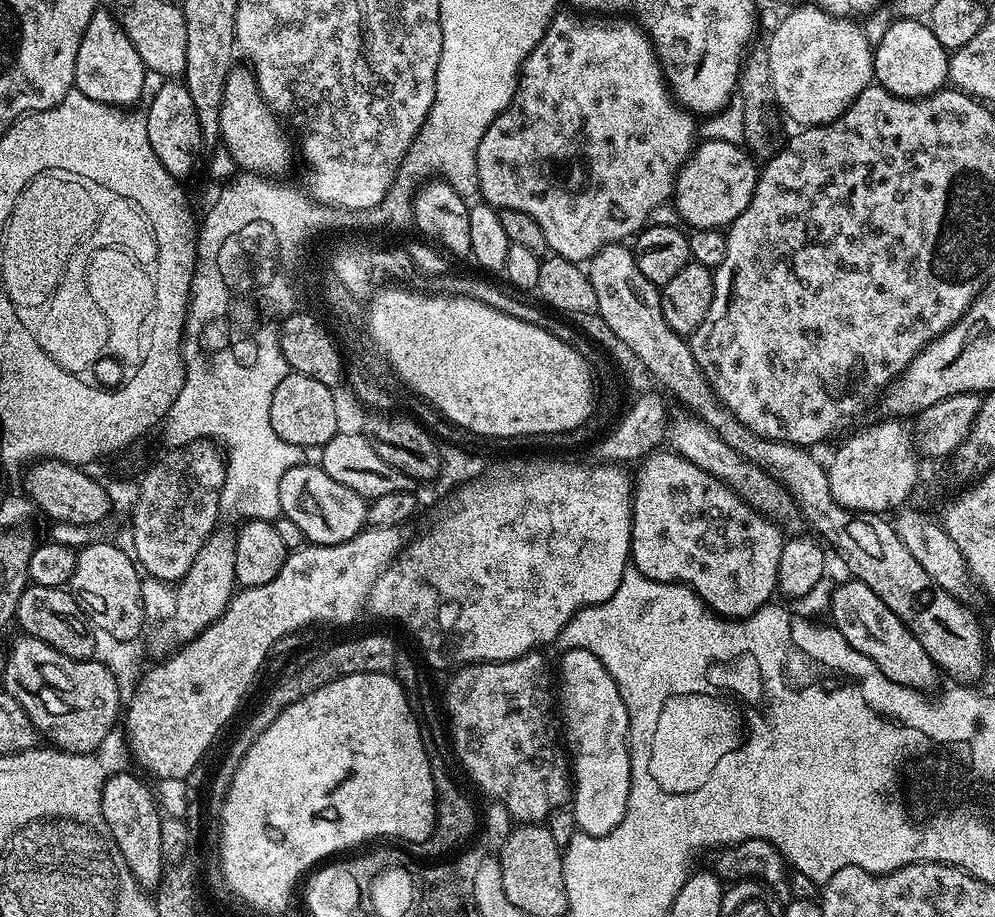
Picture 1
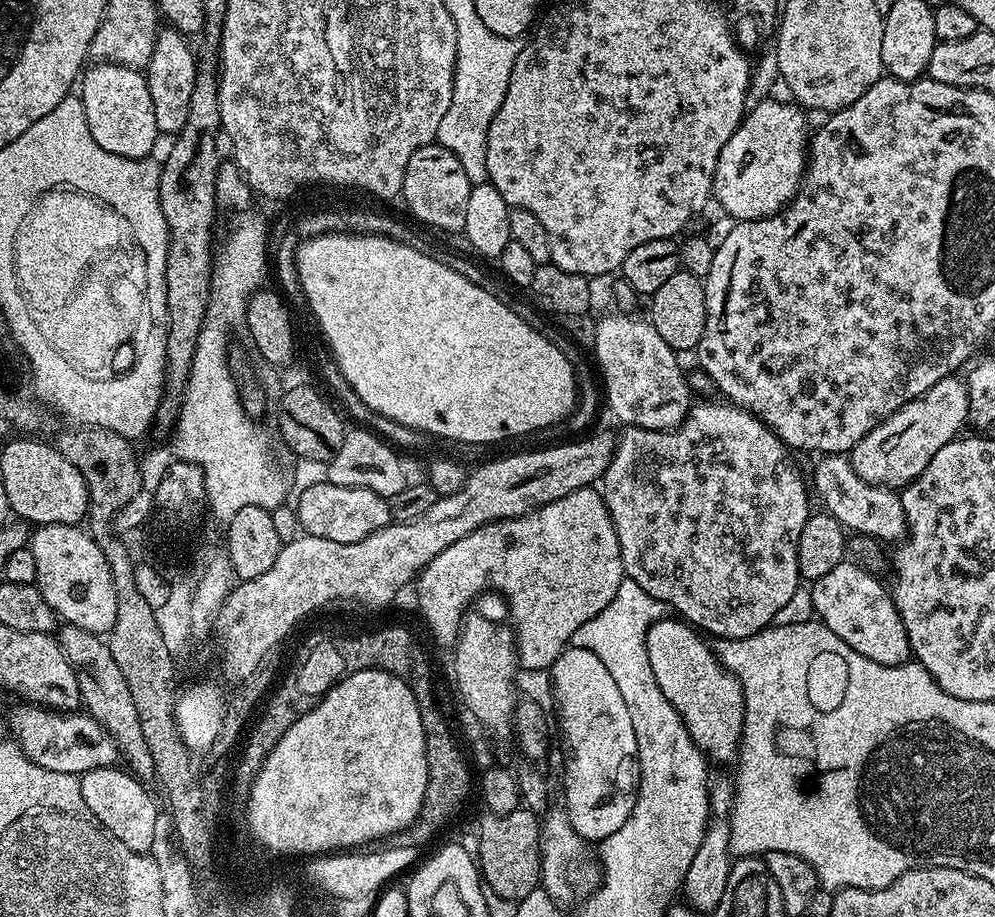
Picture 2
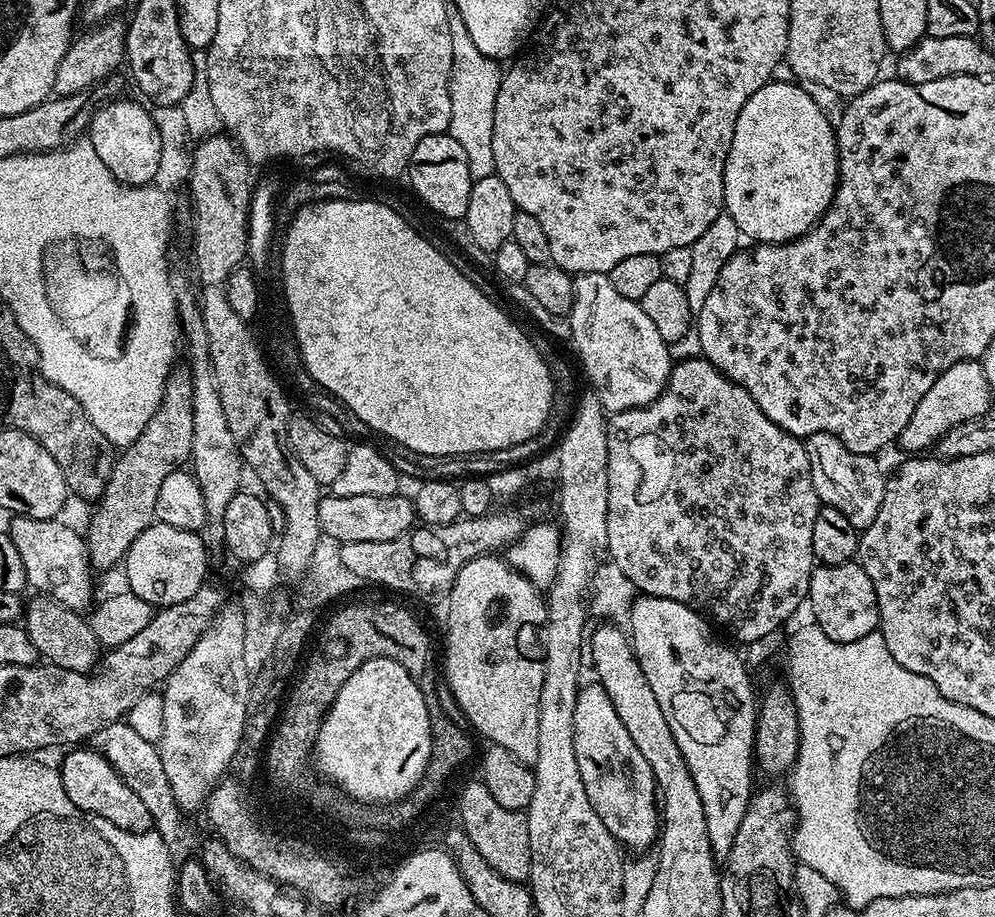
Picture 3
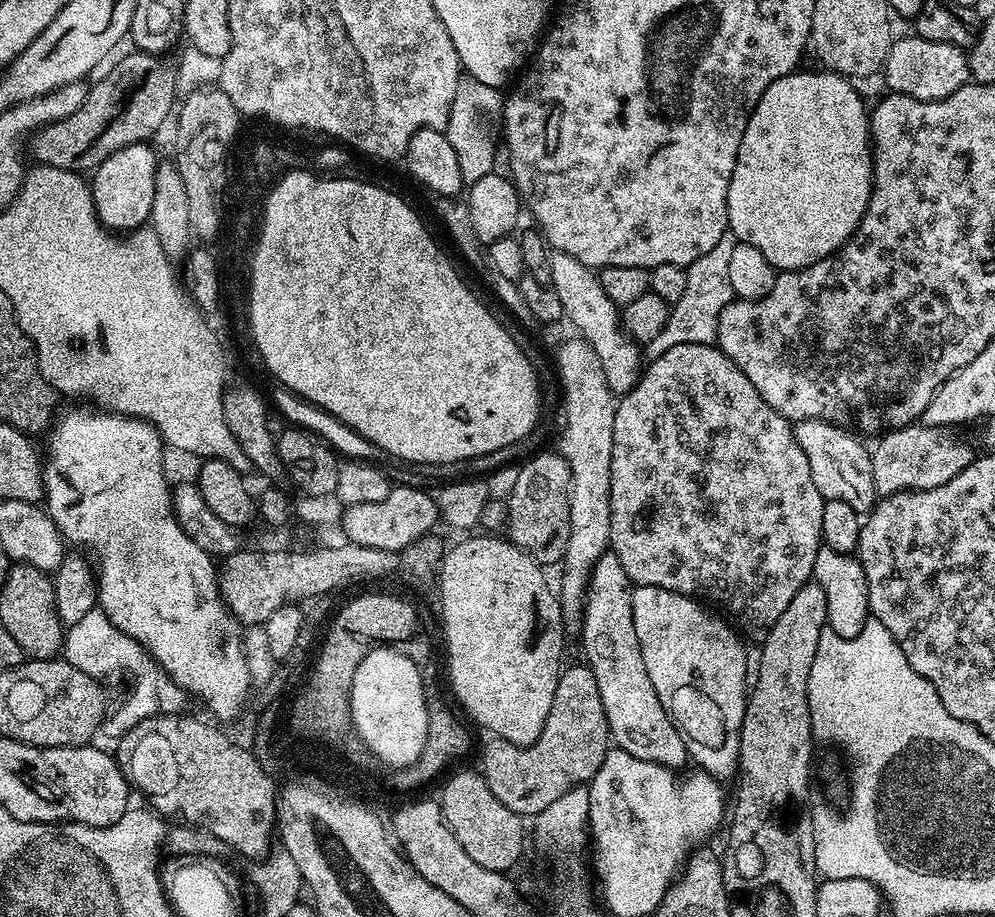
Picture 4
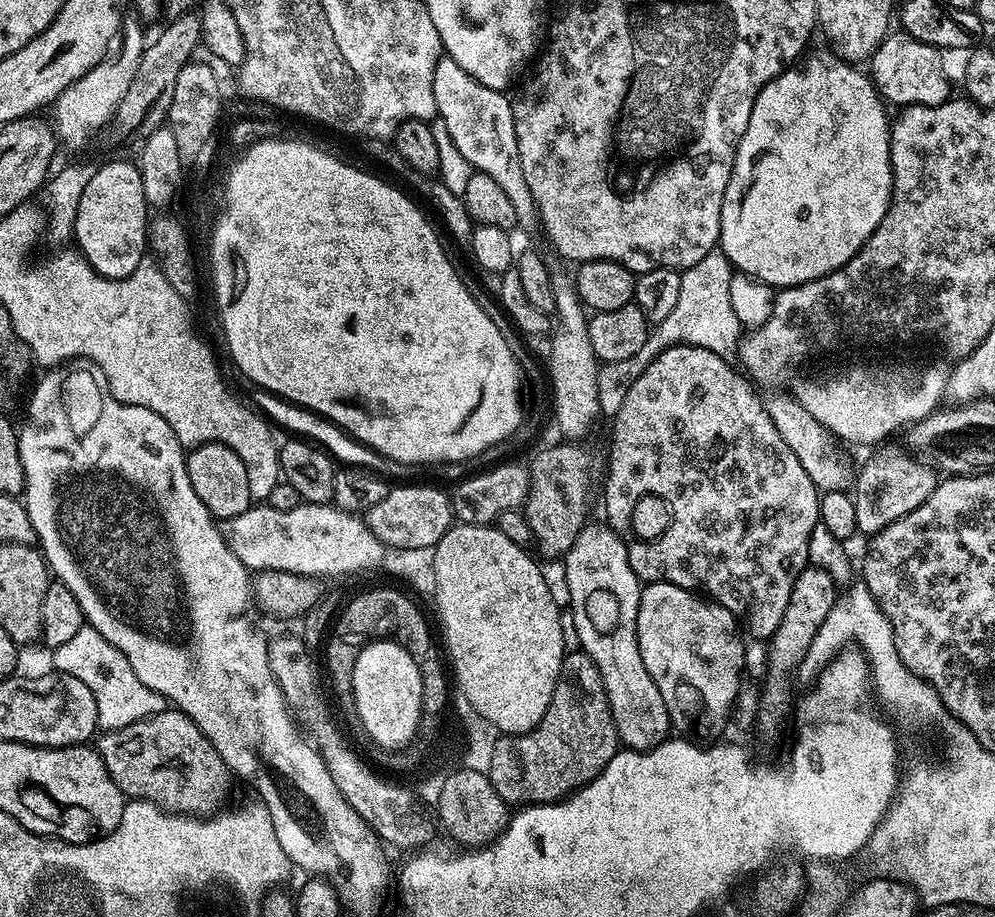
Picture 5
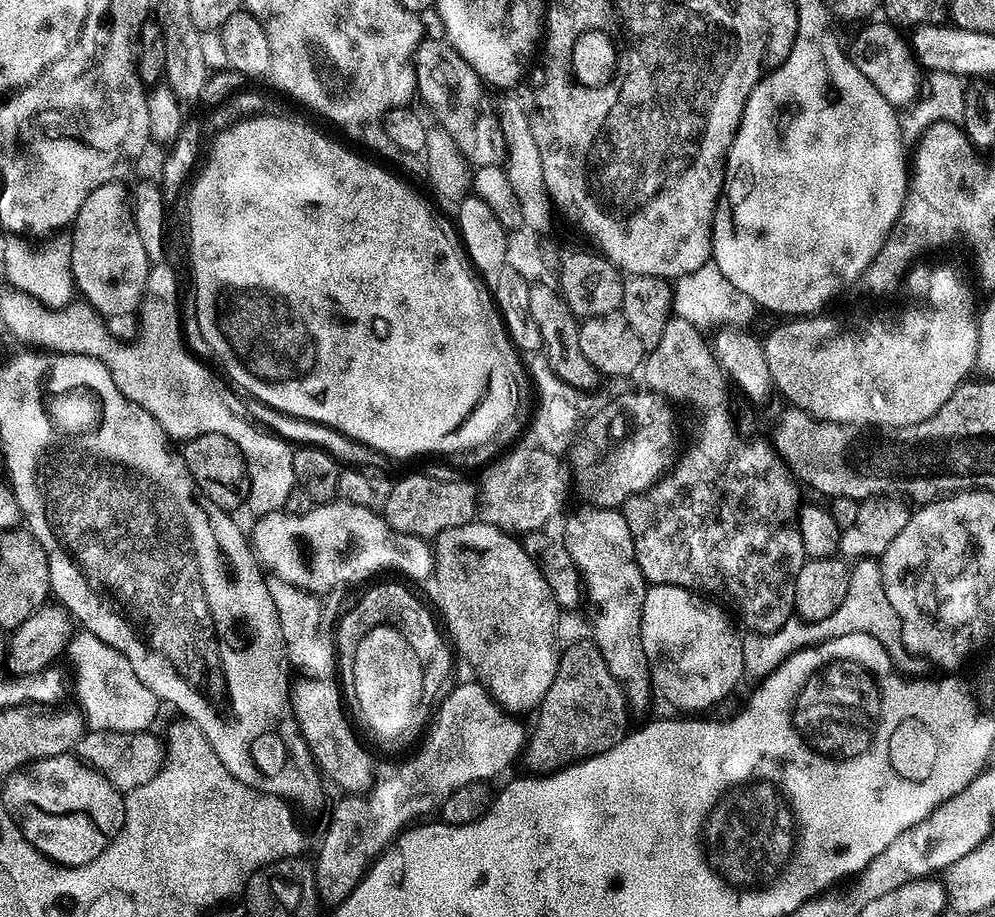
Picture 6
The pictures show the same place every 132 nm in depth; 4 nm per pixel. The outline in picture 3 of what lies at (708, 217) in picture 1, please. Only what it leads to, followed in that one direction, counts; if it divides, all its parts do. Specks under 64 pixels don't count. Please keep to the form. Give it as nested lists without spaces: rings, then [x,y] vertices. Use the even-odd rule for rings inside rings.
[[[769,82],[764,85],[742,106],[742,114],[738,114],[738,122],[734,126],[734,142],[730,142],[730,154],[726,158],[724,167],[724,207],[727,215],[734,218],[741,233],[748,236],[752,242],[762,244],[786,244],[790,240],[796,240],[804,236],[820,220],[820,217],[828,211],[832,200],[836,197],[836,186],[840,183],[840,155],[836,152],[836,129],[833,121],[828,121],[826,113],[820,109],[820,104],[807,92],[807,87],[796,84],[776,84]]]

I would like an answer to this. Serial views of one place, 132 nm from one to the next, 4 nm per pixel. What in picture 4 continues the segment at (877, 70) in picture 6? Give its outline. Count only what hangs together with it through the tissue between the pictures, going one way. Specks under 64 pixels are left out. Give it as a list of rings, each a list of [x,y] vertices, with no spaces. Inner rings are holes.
[[[909,34],[901,40],[900,37],[893,39],[882,69],[883,76],[895,95],[909,96],[915,100],[941,100],[969,84],[972,71],[965,49],[950,46],[946,42],[930,42],[921,36]]]

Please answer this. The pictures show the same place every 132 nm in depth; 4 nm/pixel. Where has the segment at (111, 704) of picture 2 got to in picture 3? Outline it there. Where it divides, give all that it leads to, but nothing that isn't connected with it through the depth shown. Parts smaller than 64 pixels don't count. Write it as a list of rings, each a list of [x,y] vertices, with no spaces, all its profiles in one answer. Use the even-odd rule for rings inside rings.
[[[36,599],[40,600],[27,601],[26,611],[22,617],[22,627],[27,632],[30,642],[36,645],[37,653],[43,659],[45,656],[48,659],[45,661],[53,668],[91,673],[102,656],[102,646],[96,639],[91,623],[81,613],[73,608],[62,606],[57,600]]]

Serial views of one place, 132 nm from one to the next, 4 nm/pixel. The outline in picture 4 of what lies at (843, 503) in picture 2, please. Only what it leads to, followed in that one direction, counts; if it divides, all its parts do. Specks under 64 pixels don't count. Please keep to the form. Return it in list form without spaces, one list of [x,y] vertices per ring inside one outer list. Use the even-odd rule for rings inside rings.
[[[806,419],[799,421],[793,432],[810,462],[814,486],[825,500],[842,500],[849,503],[856,512],[866,514],[878,502],[871,451],[842,428],[844,427],[833,421]]]

